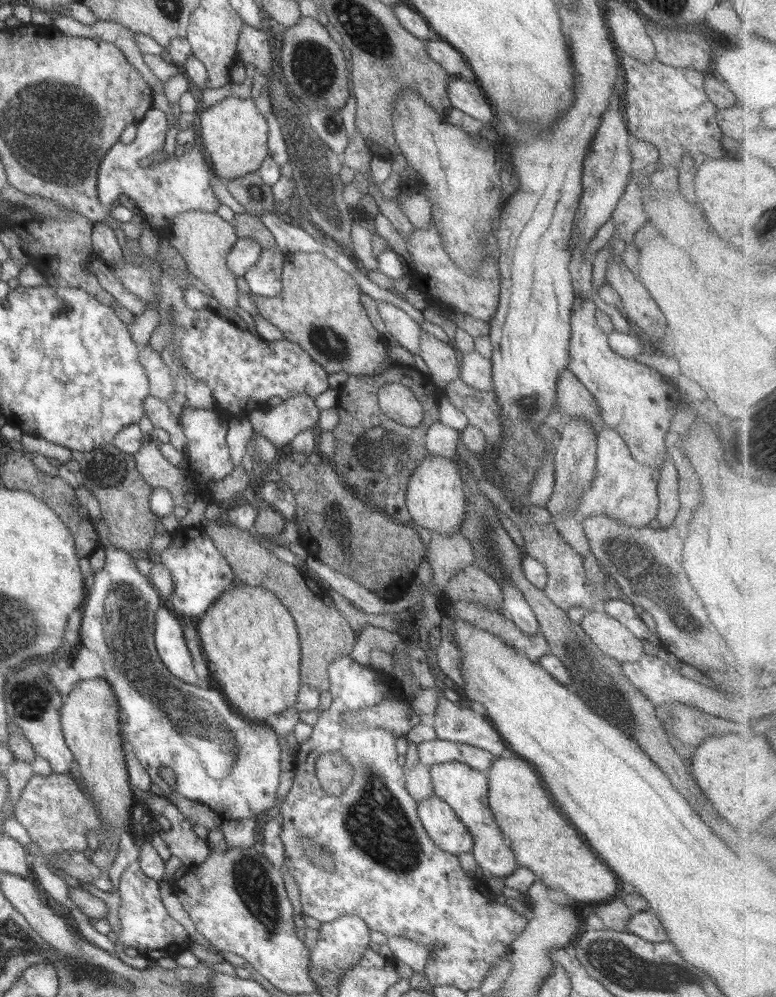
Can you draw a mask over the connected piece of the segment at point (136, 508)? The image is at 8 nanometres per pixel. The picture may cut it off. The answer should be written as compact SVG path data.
M110 443L90 452L72 451L72 456L80 464L80 484L100 503L101 518L106 520L110 530L108 544L128 552L149 550L150 542L157 534L155 514L149 507L149 497L153 488L138 472L133 455L126 454Z

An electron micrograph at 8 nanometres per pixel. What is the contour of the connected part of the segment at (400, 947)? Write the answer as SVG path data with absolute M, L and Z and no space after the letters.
M388 937L386 951L395 961L404 961L414 974L423 972L430 958L430 947L406 937Z

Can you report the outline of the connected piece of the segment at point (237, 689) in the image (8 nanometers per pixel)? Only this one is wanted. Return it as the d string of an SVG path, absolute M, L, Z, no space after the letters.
M236 583L230 590L220 594L212 608L200 618L200 624L196 628L202 650L208 658L213 686L222 691L226 701L230 706L236 707L244 719L266 722L268 716L280 714L295 706L302 685L300 638L294 617L270 589Z

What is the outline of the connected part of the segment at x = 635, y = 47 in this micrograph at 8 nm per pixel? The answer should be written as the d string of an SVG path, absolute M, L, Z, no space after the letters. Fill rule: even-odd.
M616 2L604 18L612 28L614 36L611 39L618 52L626 52L640 62L655 59L655 46L646 30L646 18L622 2Z

